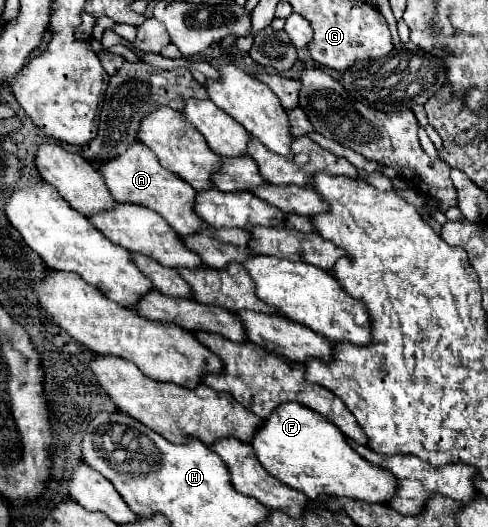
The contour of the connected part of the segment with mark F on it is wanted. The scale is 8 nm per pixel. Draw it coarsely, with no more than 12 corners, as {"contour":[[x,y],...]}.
{"contour":[[298,403],[252,439],[262,467],[308,499],[390,503],[396,477]]}

